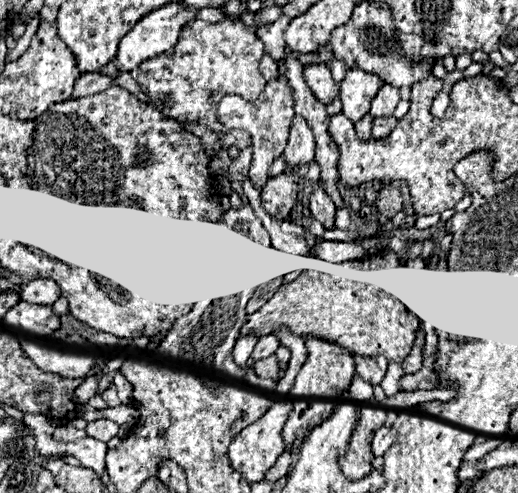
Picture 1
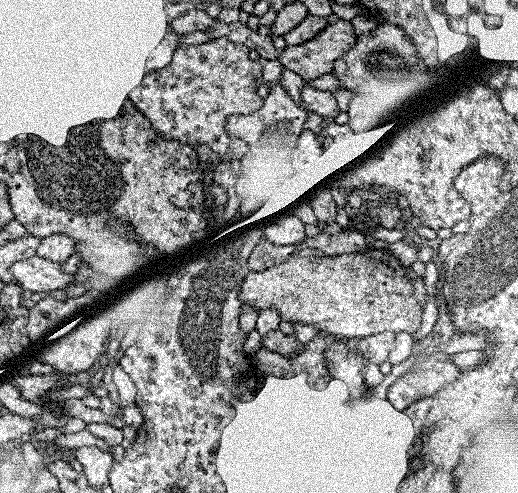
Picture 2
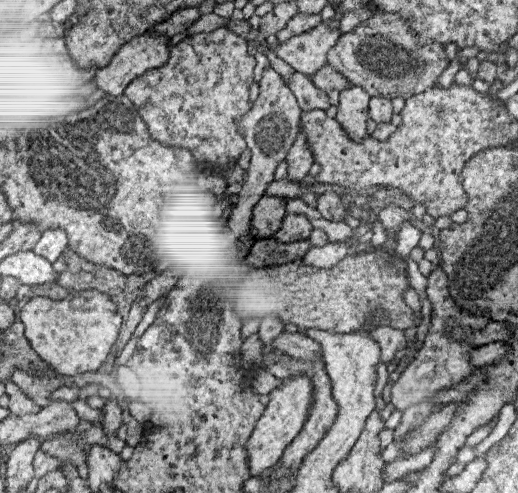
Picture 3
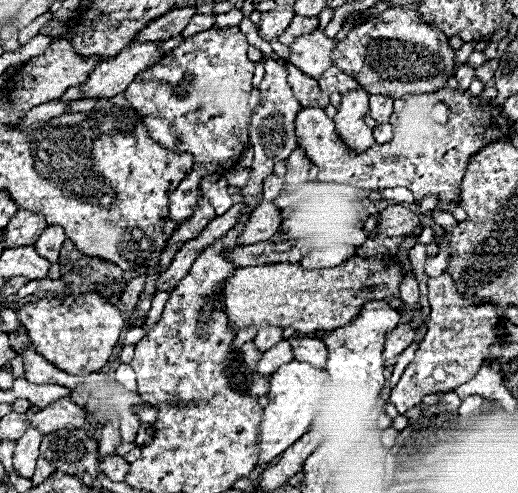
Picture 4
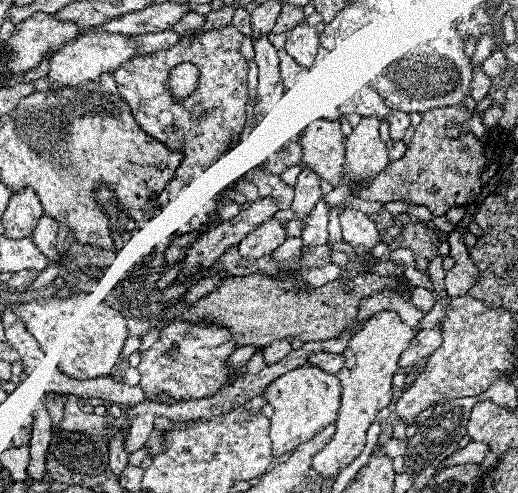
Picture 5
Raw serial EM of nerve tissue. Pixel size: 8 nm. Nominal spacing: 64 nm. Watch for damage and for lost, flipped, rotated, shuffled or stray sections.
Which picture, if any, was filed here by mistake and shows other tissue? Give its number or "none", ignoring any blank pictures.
none

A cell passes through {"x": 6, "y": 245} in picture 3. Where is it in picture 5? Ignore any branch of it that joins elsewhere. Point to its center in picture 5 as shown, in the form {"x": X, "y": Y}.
{"x": 25, "y": 208}

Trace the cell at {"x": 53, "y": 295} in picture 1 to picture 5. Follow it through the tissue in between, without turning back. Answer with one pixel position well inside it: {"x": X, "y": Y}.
{"x": 45, "y": 238}

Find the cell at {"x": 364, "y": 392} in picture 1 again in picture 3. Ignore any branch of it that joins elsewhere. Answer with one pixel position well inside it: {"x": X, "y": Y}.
{"x": 383, "y": 372}

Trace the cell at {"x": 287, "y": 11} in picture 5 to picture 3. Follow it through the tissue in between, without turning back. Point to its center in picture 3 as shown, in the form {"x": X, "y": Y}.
{"x": 302, "y": 23}

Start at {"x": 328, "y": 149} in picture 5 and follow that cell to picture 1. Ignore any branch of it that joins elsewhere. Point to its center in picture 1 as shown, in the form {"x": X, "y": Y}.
{"x": 480, "y": 115}

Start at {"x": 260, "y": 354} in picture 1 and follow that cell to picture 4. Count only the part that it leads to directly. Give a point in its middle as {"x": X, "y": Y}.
{"x": 266, "y": 339}

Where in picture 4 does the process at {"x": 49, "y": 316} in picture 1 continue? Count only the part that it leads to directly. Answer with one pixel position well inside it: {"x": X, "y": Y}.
{"x": 25, "y": 261}

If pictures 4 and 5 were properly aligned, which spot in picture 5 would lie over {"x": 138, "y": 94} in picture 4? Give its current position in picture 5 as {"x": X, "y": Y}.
{"x": 126, "y": 81}

